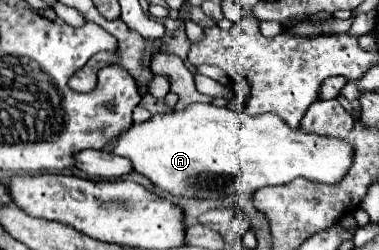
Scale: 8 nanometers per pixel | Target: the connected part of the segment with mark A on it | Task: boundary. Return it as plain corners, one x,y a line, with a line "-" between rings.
191,103
185,109
157,113
143,123
133,123
113,137
107,151
129,159
133,171
145,175
159,189
175,197
195,199
253,193
265,185
283,185
297,177
335,183
347,173
353,157
353,147
347,141
291,129
273,113
251,117
213,103

